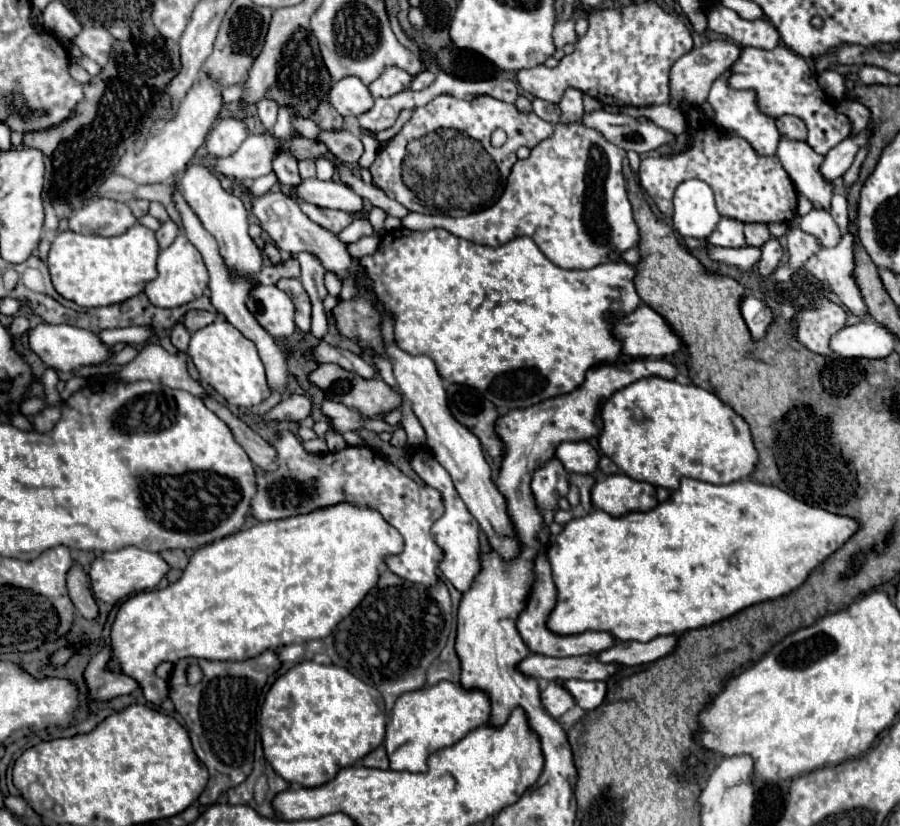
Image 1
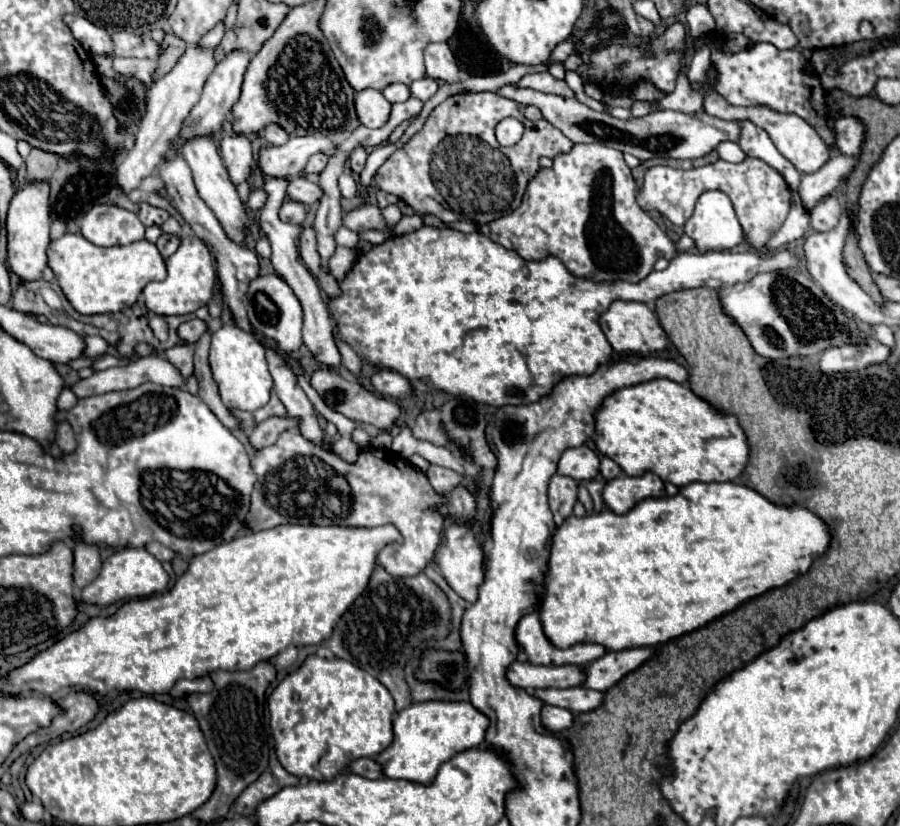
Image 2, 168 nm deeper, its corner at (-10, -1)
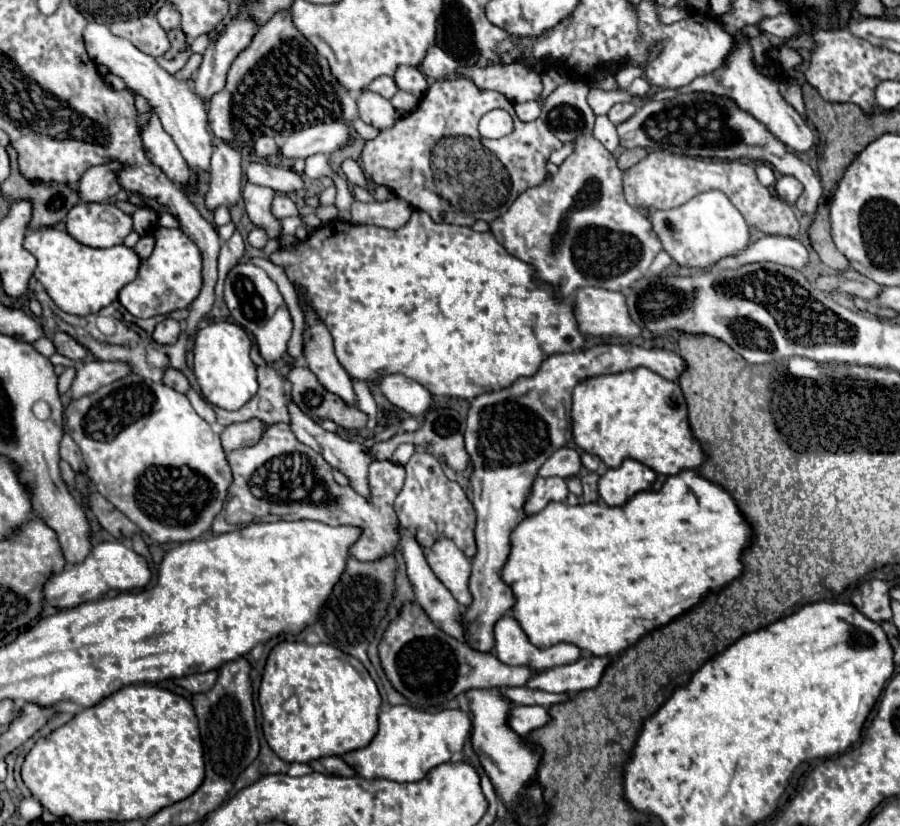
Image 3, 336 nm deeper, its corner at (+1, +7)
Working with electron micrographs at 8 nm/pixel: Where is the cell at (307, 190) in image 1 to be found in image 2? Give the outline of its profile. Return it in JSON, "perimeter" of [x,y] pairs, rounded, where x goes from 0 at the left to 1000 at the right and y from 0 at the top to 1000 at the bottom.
{"perimeter":[[[339,213],[326,215],[321,220],[319,235],[323,242],[337,245],[337,247],[350,247],[350,245],[354,245],[354,240],[359,240],[359,230],[354,230],[354,223],[343,220]]]}

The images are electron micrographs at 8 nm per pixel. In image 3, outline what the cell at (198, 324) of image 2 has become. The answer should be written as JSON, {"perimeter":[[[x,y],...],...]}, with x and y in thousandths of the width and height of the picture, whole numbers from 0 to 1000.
{"perimeter":[[[184,385],[182,390],[178,390],[171,402],[169,402],[169,412],[176,414],[176,416],[193,416],[198,412],[198,404],[200,404],[200,390],[191,387],[191,385]]]}

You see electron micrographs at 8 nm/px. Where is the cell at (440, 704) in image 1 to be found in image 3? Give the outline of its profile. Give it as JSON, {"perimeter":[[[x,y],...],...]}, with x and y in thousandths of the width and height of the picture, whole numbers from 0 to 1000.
{"perimeter":[[[436,855],[431,862],[422,862],[420,867],[422,881],[416,896],[400,908],[391,908],[380,915],[380,920],[396,932],[400,942],[429,942],[438,947],[464,947],[476,937],[476,932],[489,927],[489,923],[500,923],[507,910],[516,906],[516,898],[522,891],[524,872],[513,860],[491,860],[491,862],[471,862],[458,855]]]}

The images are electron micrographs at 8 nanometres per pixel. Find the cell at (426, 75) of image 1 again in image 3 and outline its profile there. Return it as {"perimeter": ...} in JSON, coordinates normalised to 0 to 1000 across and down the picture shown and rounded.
{"perimeter":[[[444,80],[438,90],[438,97],[440,97],[440,104],[449,111],[456,111],[460,116],[471,116],[473,107],[476,107],[476,99],[473,99],[473,92],[469,90],[467,82],[460,82],[460,80]]]}

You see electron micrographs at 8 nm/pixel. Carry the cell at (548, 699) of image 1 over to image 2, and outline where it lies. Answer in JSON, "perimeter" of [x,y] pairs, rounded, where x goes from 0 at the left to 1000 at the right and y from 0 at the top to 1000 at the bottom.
{"perimeter":[[[603,855],[603,862],[601,862],[601,872],[603,872],[603,879],[612,886],[623,886],[623,884],[630,884],[634,881],[637,877],[637,864],[630,860],[630,857],[623,857],[623,855]]]}

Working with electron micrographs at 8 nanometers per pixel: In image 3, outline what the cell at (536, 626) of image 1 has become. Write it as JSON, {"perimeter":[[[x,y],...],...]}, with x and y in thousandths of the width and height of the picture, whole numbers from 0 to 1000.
{"perimeter":[[[567,743],[556,748],[549,758],[549,792],[564,806],[587,806],[596,814],[636,804],[644,797],[644,787],[638,780],[624,777],[604,787],[591,782]]]}

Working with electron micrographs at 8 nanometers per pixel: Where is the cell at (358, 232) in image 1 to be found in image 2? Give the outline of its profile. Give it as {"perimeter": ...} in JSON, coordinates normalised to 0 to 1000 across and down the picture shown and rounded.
{"perimeter":[[[377,276],[377,281],[372,283],[372,293],[377,298],[383,298],[383,300],[394,300],[397,298],[397,291],[399,291],[399,283],[392,281],[392,278],[386,278],[386,276]]]}

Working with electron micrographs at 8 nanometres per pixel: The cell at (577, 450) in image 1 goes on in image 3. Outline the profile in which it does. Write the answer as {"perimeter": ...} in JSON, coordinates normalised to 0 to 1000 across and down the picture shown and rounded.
{"perimeter":[[[622,542],[600,564],[598,576],[602,576],[602,579],[613,579],[613,576],[633,579],[633,576],[640,576],[644,567],[647,567],[647,559],[644,559],[642,547],[636,542]]]}

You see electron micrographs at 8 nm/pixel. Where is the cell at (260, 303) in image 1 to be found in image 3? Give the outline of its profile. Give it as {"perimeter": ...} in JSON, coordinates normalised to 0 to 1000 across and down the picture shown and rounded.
{"perimeter":[[[278,317],[262,320],[251,334],[249,363],[253,368],[260,390],[267,392],[278,404],[282,404],[289,421],[289,431],[296,436],[296,441],[309,438],[318,426],[318,416],[324,404],[324,385],[309,346],[300,339],[300,334],[291,324]]]}

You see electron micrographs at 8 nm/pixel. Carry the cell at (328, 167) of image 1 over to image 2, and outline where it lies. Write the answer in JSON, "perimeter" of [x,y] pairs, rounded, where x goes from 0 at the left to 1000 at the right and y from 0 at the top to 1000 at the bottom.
{"perimeter":[[[379,211],[377,213],[377,228],[379,228],[381,240],[392,240],[397,232],[397,220],[392,218],[390,211]]]}

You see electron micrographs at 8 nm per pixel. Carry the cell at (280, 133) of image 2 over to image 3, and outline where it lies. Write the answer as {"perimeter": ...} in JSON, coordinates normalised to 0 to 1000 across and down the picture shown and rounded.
{"perimeter":[[[291,165],[291,167],[284,169],[282,182],[284,182],[284,186],[287,186],[289,191],[300,191],[300,189],[304,189],[304,186],[309,184],[309,177],[307,177],[307,172],[304,172],[302,167]]]}

